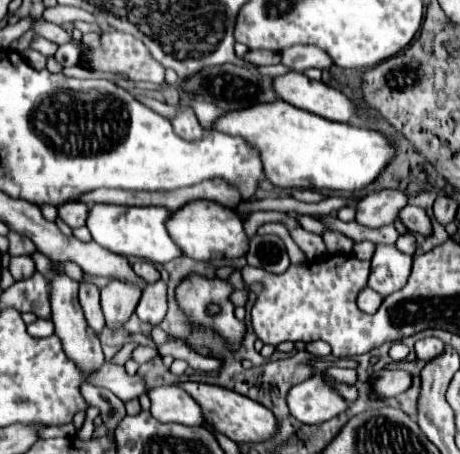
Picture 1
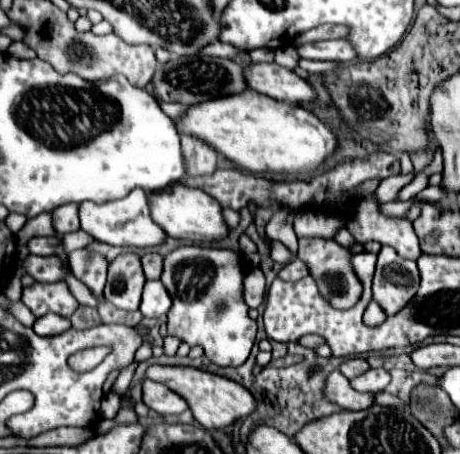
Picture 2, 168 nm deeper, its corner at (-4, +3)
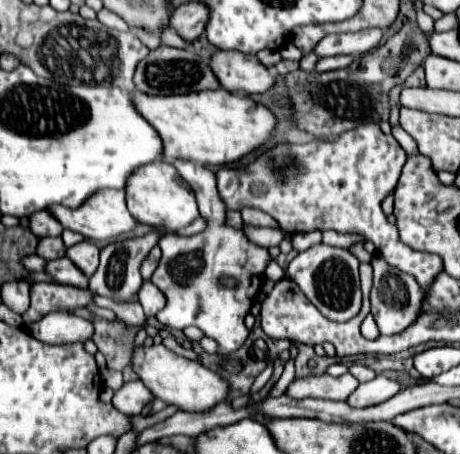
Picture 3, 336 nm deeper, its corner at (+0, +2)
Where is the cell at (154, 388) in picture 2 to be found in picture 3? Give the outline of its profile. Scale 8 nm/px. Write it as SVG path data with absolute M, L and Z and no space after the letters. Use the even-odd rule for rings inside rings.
M143 381L125 383L113 397L113 405L125 415L137 415L149 403L153 403L153 393L145 387Z

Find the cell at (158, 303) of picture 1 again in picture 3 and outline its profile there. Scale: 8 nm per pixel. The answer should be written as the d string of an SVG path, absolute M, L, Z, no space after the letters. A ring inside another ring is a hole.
M143 281L139 289L139 303L147 317L155 317L165 307L165 295L151 281Z

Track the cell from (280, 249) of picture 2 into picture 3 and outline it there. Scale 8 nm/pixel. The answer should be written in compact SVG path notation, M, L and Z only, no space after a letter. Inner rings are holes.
M313 231L313 233L297 233L291 239L291 245L293 245L295 251L305 251L311 245L317 245L317 243L321 243L321 233L319 231Z

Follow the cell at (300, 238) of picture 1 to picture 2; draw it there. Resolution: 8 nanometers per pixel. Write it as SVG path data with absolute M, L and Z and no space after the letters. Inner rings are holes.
M301 238L299 240L299 250L297 250L297 258L301 262L305 262L305 266L309 268L309 276L313 276L317 280L317 288L321 292L321 296L337 310L345 310L345 308L353 308L353 304L357 304L357 300L361 298L363 286L353 270L351 264L351 252L347 248L343 248L341 244L337 244L335 240L323 240L323 238Z

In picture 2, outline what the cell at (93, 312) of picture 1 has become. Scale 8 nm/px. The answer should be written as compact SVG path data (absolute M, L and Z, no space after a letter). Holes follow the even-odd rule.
M87 248L83 250L75 250L67 256L69 260L69 268L73 272L75 278L79 278L83 284L87 284L93 294L103 294L103 286L105 286L105 278L107 278L107 260L103 254L91 252Z

